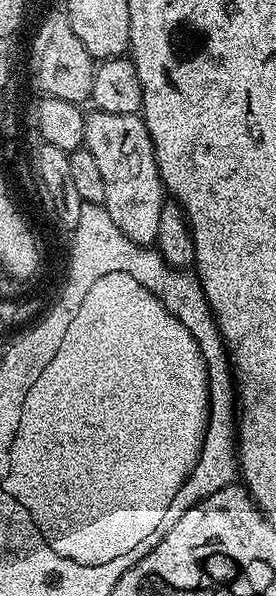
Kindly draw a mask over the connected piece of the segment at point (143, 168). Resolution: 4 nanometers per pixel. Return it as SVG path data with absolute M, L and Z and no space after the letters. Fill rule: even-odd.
M101 109L84 118L83 148L94 155L106 183L104 210L114 219L114 227L134 243L151 246L158 235L158 215L166 204L166 190L160 181L154 143L140 113L114 115Z

